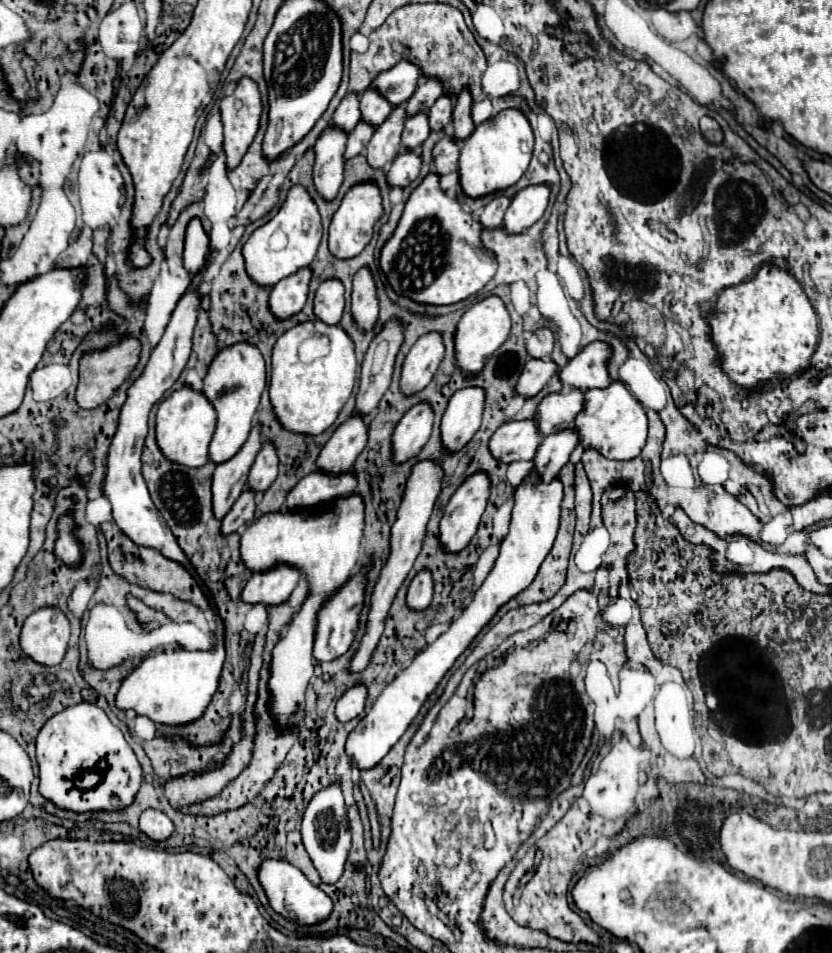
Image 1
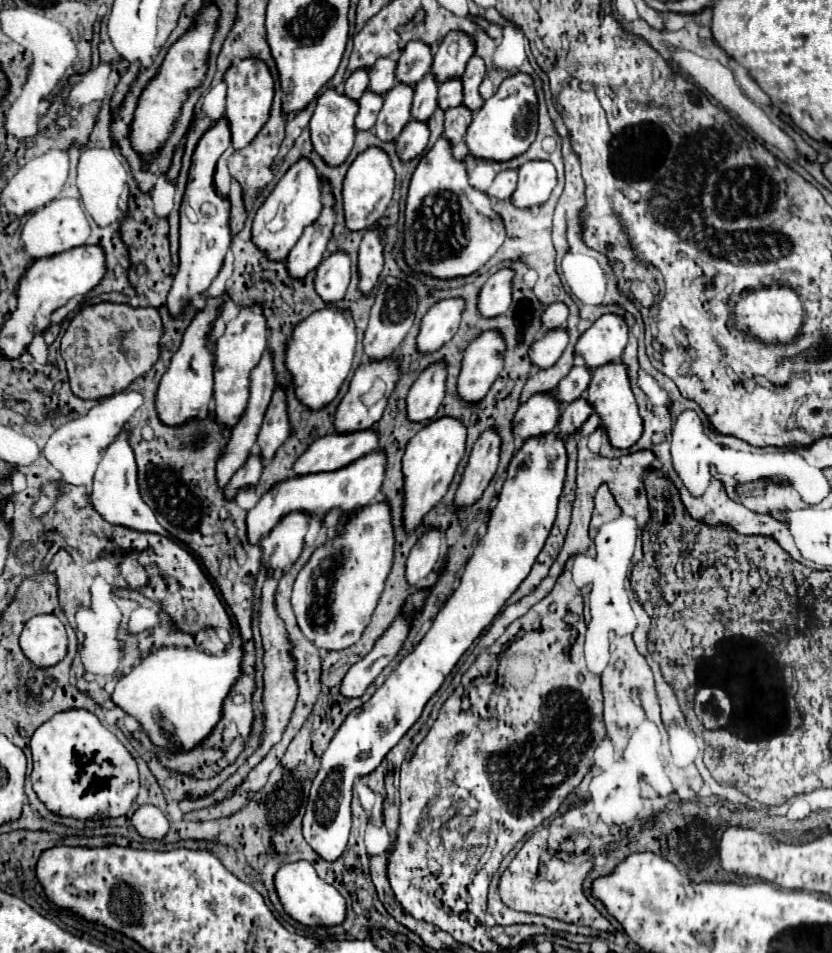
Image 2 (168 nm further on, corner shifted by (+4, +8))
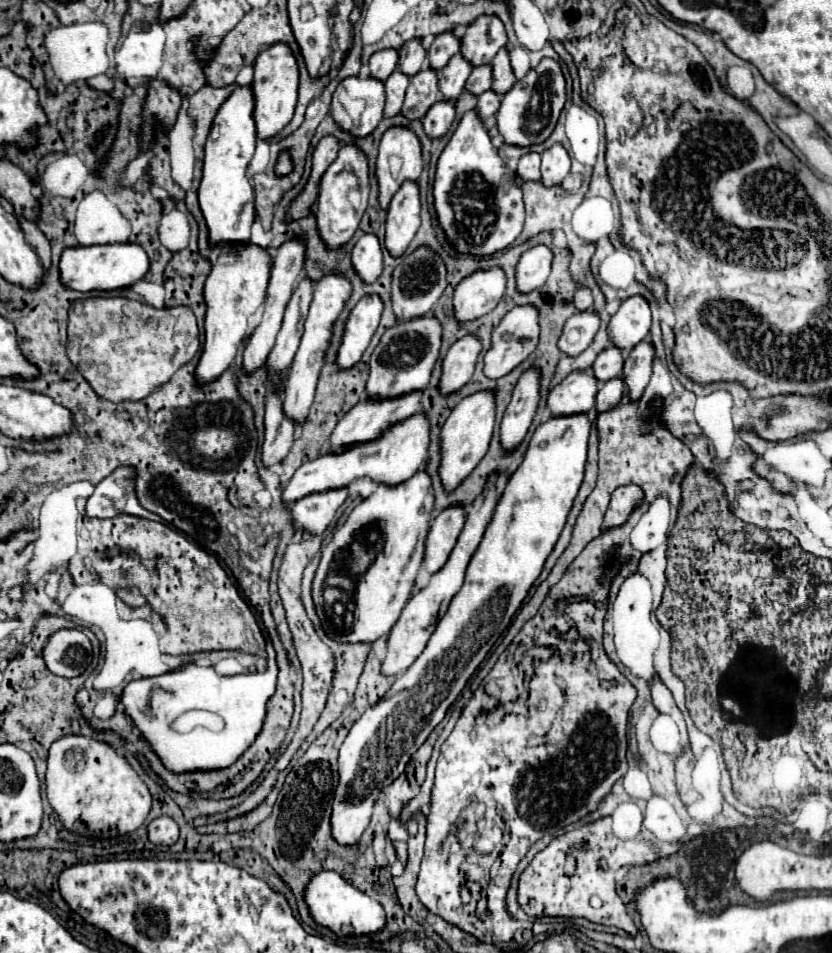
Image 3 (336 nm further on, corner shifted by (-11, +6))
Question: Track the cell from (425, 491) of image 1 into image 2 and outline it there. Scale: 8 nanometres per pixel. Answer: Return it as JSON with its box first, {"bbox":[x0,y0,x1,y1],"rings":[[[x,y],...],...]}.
{"bbox":[402,417,466,531],"rings":[[[438,417],[432,419],[426,427],[422,427],[408,443],[402,469],[404,469],[404,491],[406,491],[406,505],[404,505],[404,525],[412,531],[420,525],[422,517],[432,509],[448,491],[456,467],[466,451],[466,425],[458,417]]]}

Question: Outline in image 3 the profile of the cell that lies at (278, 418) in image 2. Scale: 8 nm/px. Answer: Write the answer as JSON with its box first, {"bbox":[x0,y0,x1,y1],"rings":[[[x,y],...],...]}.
{"bbox":[283,275,351,425],"rings":[[[327,275],[319,283],[315,283],[315,295],[311,301],[309,317],[305,321],[305,333],[301,337],[299,351],[293,359],[293,365],[291,365],[285,385],[283,385],[283,413],[295,425],[303,425],[307,419],[307,413],[309,413],[309,407],[311,407],[313,395],[315,395],[317,377],[323,367],[323,355],[325,355],[325,349],[331,339],[331,327],[333,327],[333,321],[343,311],[343,305],[349,299],[349,293],[351,293],[351,285],[343,275]]]}

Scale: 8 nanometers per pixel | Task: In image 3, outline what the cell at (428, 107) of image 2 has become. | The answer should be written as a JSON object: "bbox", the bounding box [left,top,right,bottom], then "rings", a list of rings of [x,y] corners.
{"bbox":[439,53,471,101],"rings":[[[457,53],[455,57],[451,57],[449,65],[445,69],[439,71],[439,91],[441,91],[441,99],[447,99],[447,101],[455,101],[461,91],[463,91],[463,85],[471,73],[471,65],[461,57],[461,53]]]}

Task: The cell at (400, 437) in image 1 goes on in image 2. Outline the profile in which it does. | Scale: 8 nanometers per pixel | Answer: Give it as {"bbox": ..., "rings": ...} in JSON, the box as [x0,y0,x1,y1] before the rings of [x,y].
{"bbox":[406,361,446,421],"rings":[[[436,361],[420,373],[406,399],[408,417],[412,417],[412,421],[428,421],[436,415],[446,393],[446,377],[444,361]]]}

